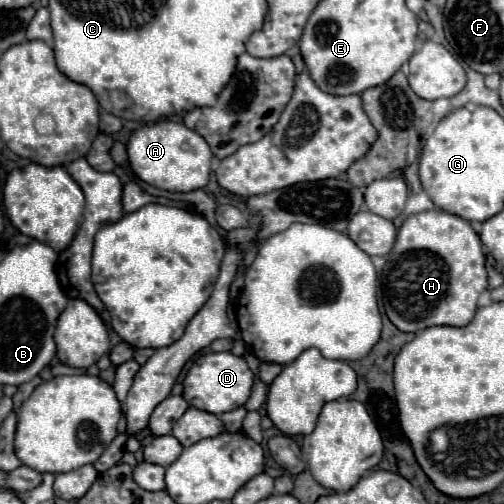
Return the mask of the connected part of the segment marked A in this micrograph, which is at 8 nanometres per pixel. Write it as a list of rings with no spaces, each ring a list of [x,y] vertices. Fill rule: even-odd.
[[[159,120],[135,130],[127,142],[131,170],[147,184],[167,192],[191,192],[203,188],[211,174],[211,150],[207,142],[185,124]]]

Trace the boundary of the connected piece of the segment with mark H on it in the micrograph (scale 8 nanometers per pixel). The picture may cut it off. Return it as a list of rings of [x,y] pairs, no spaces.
[[[431,210],[409,216],[397,232],[395,246],[387,258],[381,274],[383,308],[387,318],[401,332],[419,332],[429,326],[467,326],[477,310],[477,298],[487,288],[485,254],[481,250],[481,240],[471,228],[471,224],[449,212]]]

